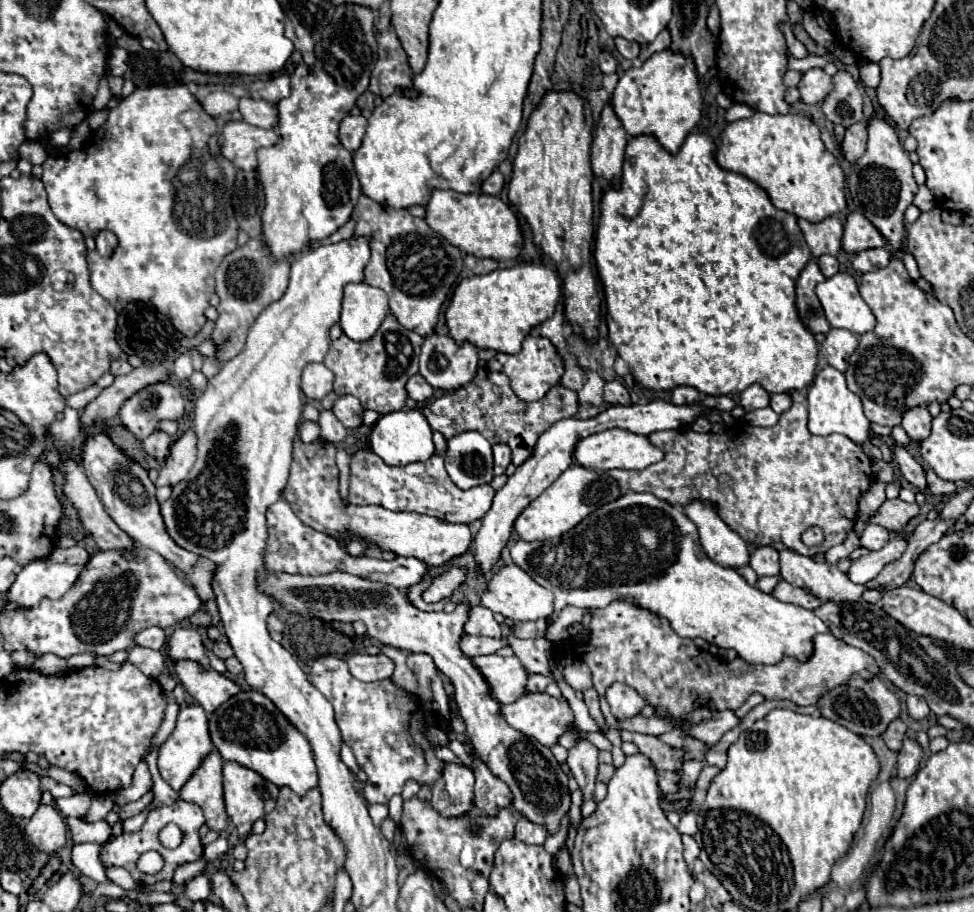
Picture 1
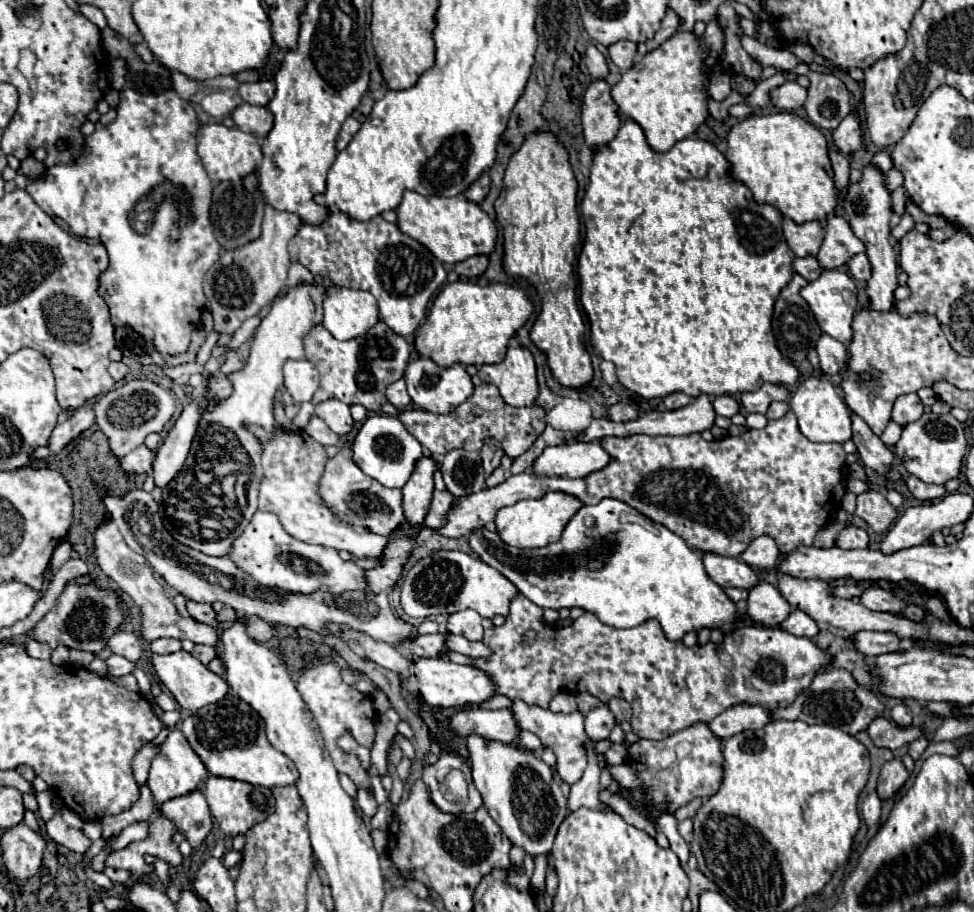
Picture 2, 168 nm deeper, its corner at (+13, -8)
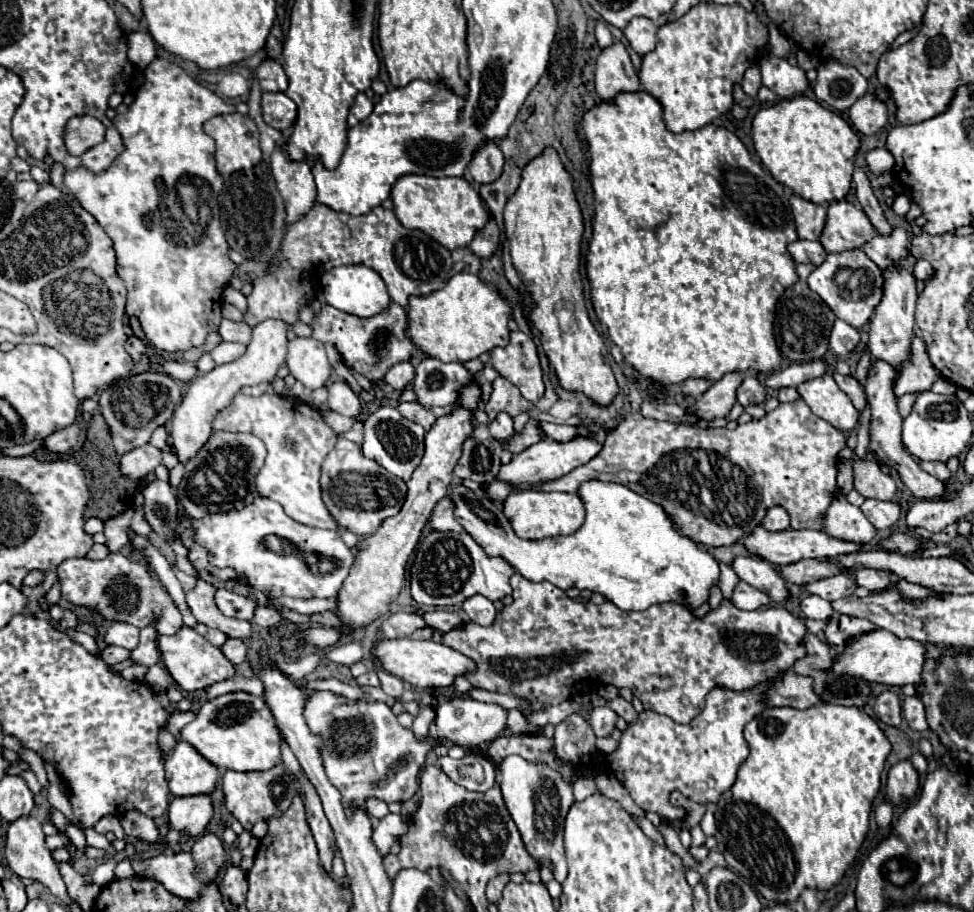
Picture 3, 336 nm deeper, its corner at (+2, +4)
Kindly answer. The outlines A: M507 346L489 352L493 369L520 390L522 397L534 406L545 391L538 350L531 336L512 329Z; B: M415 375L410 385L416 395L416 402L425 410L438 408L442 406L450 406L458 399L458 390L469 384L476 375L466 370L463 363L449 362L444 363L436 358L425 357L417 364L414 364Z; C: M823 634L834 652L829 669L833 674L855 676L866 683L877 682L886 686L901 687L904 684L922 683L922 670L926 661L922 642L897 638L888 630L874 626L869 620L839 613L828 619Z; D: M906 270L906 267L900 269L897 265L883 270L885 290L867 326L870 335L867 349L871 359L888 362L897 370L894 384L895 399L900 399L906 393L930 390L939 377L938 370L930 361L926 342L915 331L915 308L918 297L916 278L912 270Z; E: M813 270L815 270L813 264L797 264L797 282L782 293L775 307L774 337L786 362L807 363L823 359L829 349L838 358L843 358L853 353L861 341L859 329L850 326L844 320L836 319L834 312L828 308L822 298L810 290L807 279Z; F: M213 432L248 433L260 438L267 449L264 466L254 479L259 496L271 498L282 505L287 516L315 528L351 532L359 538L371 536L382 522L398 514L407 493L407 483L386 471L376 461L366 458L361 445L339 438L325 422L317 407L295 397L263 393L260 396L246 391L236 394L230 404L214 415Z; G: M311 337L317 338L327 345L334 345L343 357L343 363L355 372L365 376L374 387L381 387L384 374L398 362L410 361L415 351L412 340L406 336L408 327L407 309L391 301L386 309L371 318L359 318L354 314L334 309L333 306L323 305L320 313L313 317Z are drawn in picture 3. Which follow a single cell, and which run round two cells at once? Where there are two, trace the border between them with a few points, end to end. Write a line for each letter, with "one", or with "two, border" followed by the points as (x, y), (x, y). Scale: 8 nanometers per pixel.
A: one
B: one
C: two, border (877, 627), (851, 637), (842, 649), (834, 652)
D: two, border (915, 333), (910, 342), (908, 359), (901, 367), (897, 379)
E: two, border (836, 319), (833, 322), (828, 338), (829, 348)
F: two, border (339, 438), (323, 459), (318, 481), (321, 500), (339, 530)
G: one

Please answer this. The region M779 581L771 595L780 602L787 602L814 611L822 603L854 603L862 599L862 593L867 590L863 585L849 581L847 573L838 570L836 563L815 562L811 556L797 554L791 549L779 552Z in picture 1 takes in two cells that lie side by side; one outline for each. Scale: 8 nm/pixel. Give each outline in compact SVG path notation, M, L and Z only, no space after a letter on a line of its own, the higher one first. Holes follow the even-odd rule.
M783 549L779 552L780 572L779 577L786 580L790 585L802 590L807 590L808 594L819 598L823 603L854 603L862 599L862 593L867 590L863 585L857 585L849 581L847 573L838 570L836 563L815 562L811 556L797 554L791 549Z
M779 577L778 584L772 590L771 595L780 600L780 602L795 604L795 606L801 606L812 611L819 608L823 603L819 598L808 594L807 590L790 585L782 577Z

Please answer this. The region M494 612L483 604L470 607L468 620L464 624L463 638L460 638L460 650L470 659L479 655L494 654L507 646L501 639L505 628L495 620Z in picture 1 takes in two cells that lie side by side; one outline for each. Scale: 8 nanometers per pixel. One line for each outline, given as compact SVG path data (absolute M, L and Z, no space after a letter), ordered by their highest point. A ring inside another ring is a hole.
M483 604L470 607L468 620L464 624L464 631L477 637L489 637L501 639L505 628L495 620L494 612Z
M468 633L460 638L460 650L470 659L479 655L494 654L497 650L507 646L507 641L498 638L477 637Z

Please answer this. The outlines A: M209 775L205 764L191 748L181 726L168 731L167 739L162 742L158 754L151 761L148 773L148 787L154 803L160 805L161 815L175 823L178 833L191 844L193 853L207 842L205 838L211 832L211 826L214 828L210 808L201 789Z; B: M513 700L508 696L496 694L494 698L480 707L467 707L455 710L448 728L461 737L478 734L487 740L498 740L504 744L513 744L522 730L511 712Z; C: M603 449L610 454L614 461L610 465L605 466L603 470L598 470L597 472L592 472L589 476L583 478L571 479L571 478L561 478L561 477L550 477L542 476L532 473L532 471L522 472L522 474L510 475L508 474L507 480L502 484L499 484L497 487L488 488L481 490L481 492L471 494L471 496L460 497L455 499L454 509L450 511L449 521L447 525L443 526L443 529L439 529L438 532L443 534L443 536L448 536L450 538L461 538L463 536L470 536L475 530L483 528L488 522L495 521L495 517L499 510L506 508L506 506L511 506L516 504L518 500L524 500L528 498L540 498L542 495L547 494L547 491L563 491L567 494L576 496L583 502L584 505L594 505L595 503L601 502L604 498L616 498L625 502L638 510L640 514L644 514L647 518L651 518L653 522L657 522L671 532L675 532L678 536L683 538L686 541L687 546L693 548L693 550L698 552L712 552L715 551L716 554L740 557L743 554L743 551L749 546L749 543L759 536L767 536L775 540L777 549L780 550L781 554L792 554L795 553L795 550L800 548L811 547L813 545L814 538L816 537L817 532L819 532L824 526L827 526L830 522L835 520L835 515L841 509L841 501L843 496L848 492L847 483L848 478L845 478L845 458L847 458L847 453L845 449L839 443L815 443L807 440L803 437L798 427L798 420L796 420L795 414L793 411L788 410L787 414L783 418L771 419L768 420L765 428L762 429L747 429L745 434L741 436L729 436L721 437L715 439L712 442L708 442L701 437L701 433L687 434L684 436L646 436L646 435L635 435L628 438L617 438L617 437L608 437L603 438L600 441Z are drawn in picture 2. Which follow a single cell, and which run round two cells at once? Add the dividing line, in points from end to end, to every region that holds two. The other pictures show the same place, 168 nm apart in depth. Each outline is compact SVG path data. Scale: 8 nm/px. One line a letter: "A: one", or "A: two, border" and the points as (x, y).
A: two, border (200, 788), (197, 787), (182, 795), (166, 799), (159, 804)
B: two, border (479, 707), (490, 709), (509, 708)
C: one

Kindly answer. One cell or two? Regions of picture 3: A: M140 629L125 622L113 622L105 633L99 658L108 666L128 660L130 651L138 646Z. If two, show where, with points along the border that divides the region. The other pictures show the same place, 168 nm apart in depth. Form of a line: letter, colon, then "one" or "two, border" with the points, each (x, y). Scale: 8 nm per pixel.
A: two, border (104, 645), (119, 645), (129, 651)

